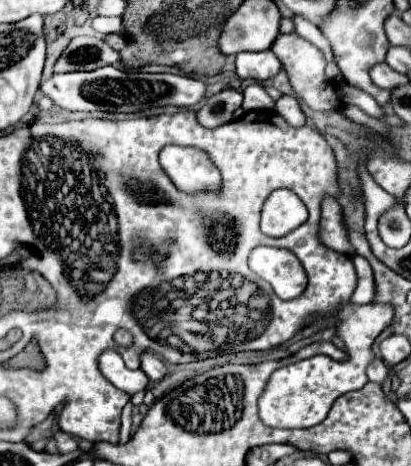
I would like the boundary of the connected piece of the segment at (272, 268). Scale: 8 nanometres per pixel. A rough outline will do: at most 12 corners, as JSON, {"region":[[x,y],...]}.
{"region":[[256,246],[248,264],[282,300],[308,279],[287,249]]}

